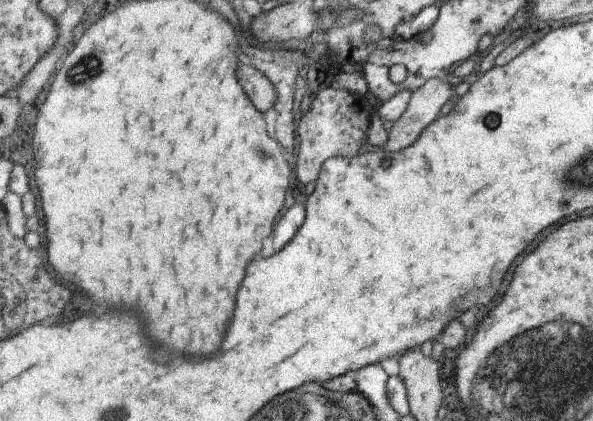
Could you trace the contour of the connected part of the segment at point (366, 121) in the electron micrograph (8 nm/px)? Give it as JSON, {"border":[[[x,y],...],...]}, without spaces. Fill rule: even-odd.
{"border":[[[324,87],[314,96],[313,106],[298,124],[299,147],[296,161],[297,182],[309,184],[319,180],[323,165],[330,158],[355,158],[361,144],[367,143],[371,125],[369,102],[362,95],[351,94],[343,88]]]}

